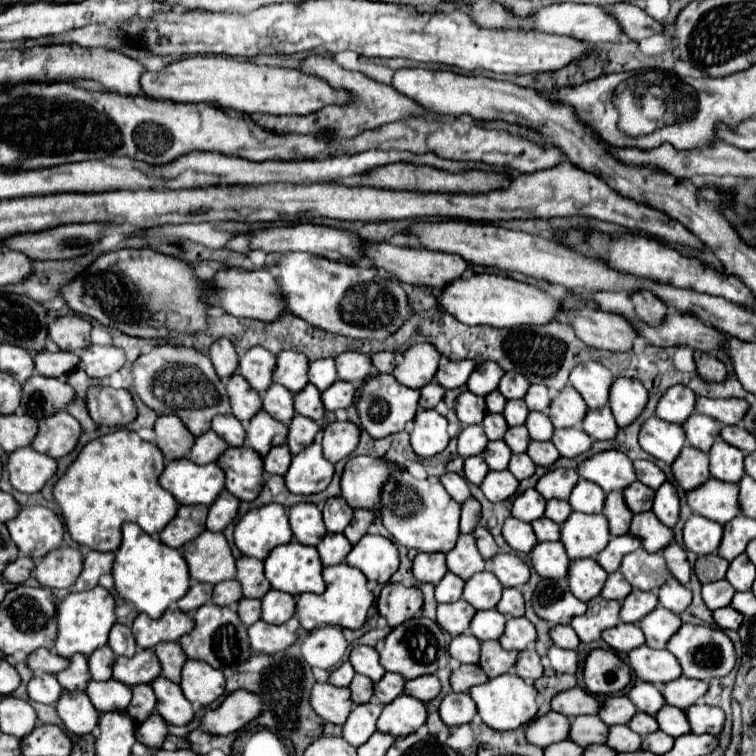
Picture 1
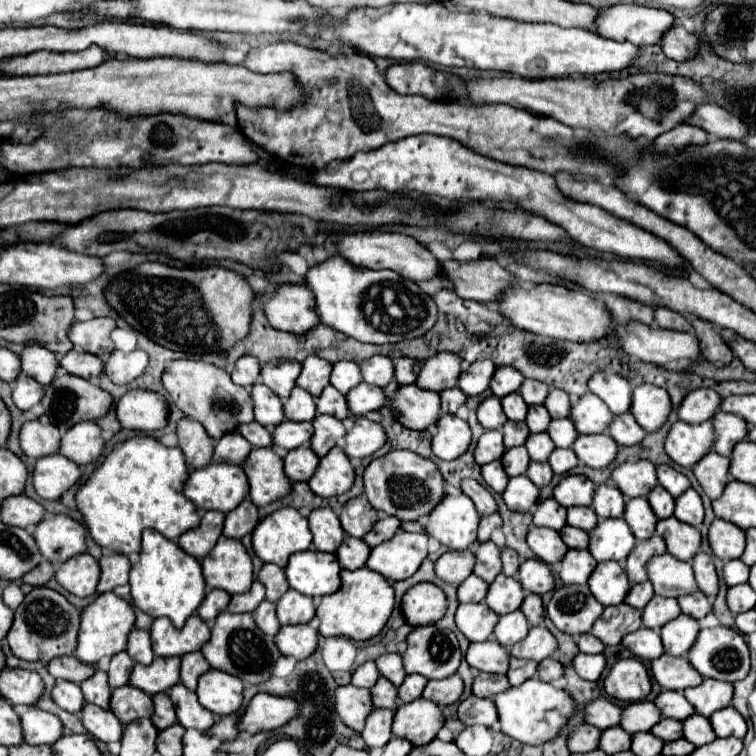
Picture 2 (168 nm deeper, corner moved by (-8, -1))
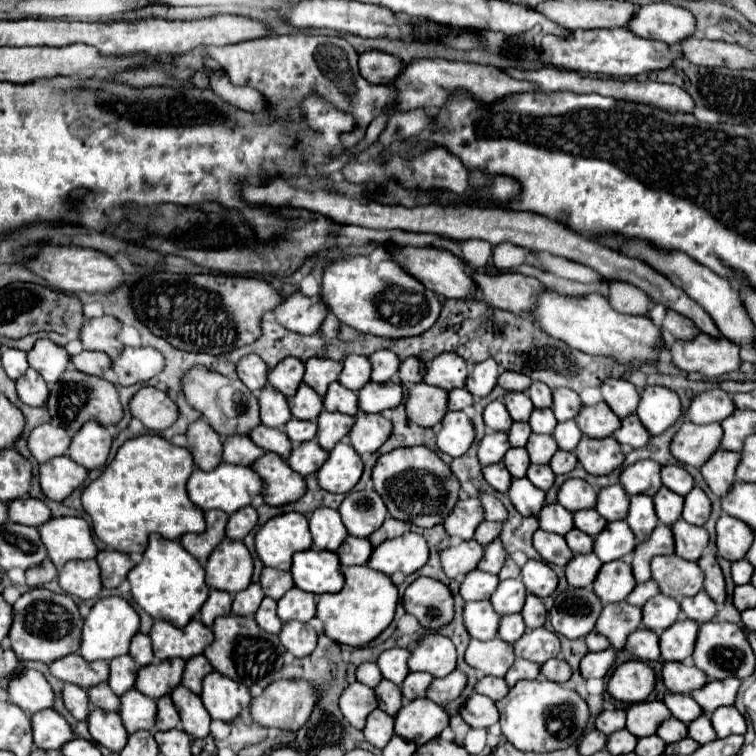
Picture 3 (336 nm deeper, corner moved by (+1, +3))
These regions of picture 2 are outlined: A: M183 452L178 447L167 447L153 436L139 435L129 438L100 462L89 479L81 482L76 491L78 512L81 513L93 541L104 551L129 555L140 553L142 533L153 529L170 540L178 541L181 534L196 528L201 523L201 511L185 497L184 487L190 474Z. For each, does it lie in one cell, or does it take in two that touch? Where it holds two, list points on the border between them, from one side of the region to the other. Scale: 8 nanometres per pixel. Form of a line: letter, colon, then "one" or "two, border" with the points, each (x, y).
A: one

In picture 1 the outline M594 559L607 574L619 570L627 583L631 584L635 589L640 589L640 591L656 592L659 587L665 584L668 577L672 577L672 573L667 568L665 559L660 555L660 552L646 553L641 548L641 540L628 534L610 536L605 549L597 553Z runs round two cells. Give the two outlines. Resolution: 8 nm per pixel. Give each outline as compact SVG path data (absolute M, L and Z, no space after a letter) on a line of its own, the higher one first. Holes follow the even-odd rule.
M631 535L610 536L605 549L602 549L595 561L601 565L601 568L608 574L619 570L622 558L631 551L641 548L641 540Z
M642 548L624 556L619 571L635 589L648 592L656 592L672 577L660 552L646 553Z

